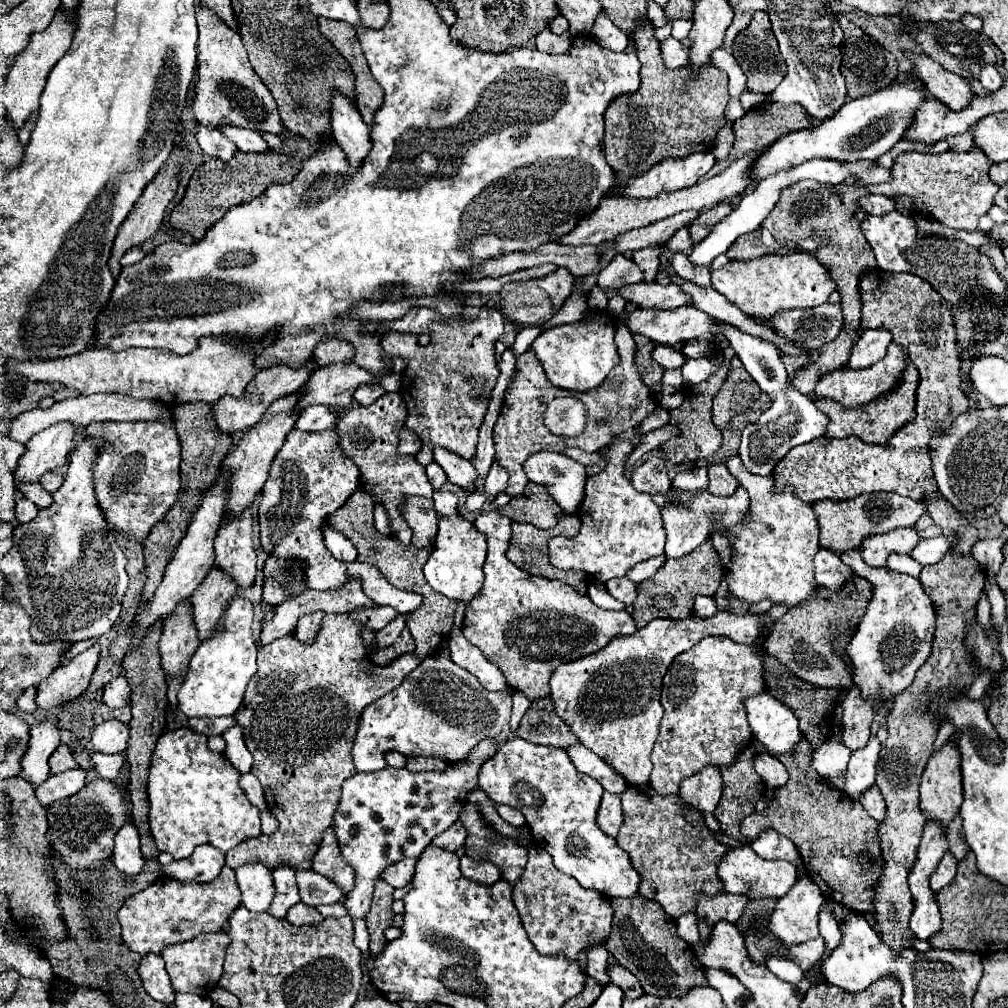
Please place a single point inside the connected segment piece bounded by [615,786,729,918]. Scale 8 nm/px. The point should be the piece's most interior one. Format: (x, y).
(676, 860)

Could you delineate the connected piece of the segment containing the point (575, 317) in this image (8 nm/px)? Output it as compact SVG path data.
M581 276L581 278L575 278L575 286L573 286L569 300L565 300L565 304L559 308L559 312L551 320L541 324L541 330L549 330L559 324L579 322L583 318L585 310L587 310L587 296L583 292L583 276Z

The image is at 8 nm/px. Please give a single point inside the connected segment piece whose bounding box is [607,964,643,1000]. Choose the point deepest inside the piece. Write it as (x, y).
(623, 978)

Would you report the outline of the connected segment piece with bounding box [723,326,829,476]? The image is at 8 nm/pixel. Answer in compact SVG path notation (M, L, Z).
M727 326L723 334L729 338L745 370L759 384L759 388L767 392L767 396L771 398L771 408L763 412L755 424L747 424L743 428L741 448L739 448L739 456L749 472L757 476L771 476L777 462L783 460L783 456L791 448L811 442L819 436L825 436L825 428L829 426L829 416L825 416L825 412L821 412L809 396L797 392L797 388L791 386L789 374L781 362L781 354L777 352L777 348L773 348L773 344L769 344L767 340L757 340L757 336L751 334L743 334L733 326Z

